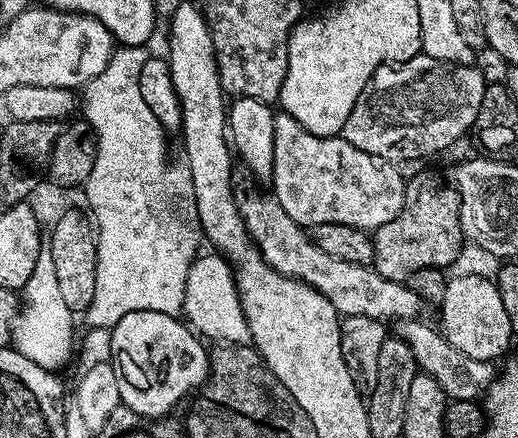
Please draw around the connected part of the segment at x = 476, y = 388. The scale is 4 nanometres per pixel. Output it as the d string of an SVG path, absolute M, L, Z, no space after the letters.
M419 317L395 319L395 337L406 340L410 352L414 352L417 367L423 373L434 376L438 384L442 384L442 392L448 399L477 401L486 393L490 383L497 378L497 367L491 362L474 360L474 356L466 356L466 352L458 352L458 348L454 348L454 344L447 342L443 333L435 325L427 326L420 321Z

